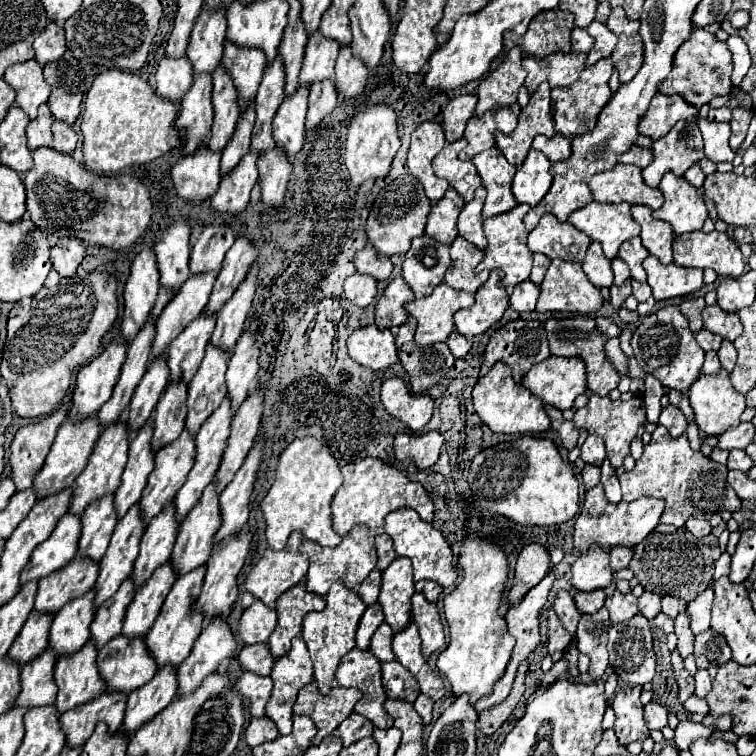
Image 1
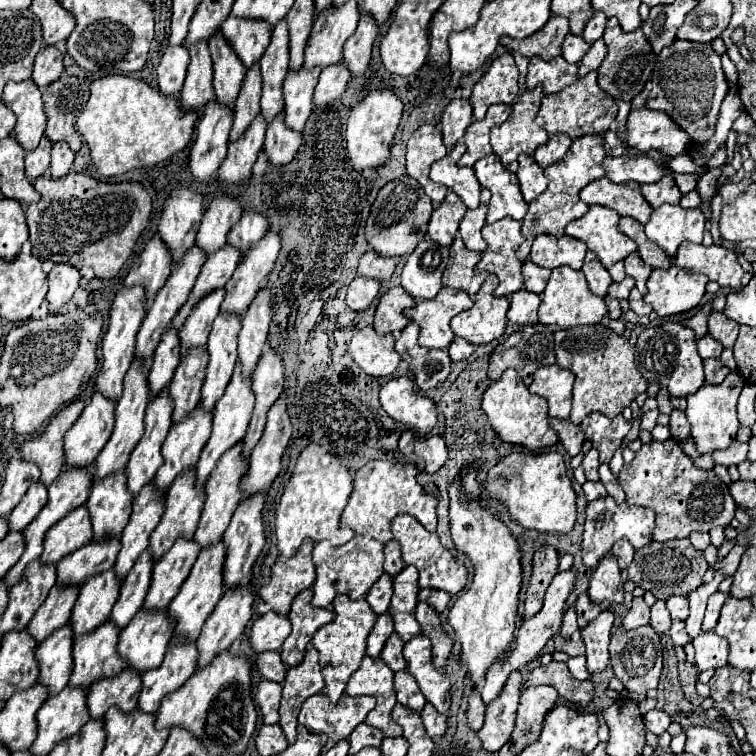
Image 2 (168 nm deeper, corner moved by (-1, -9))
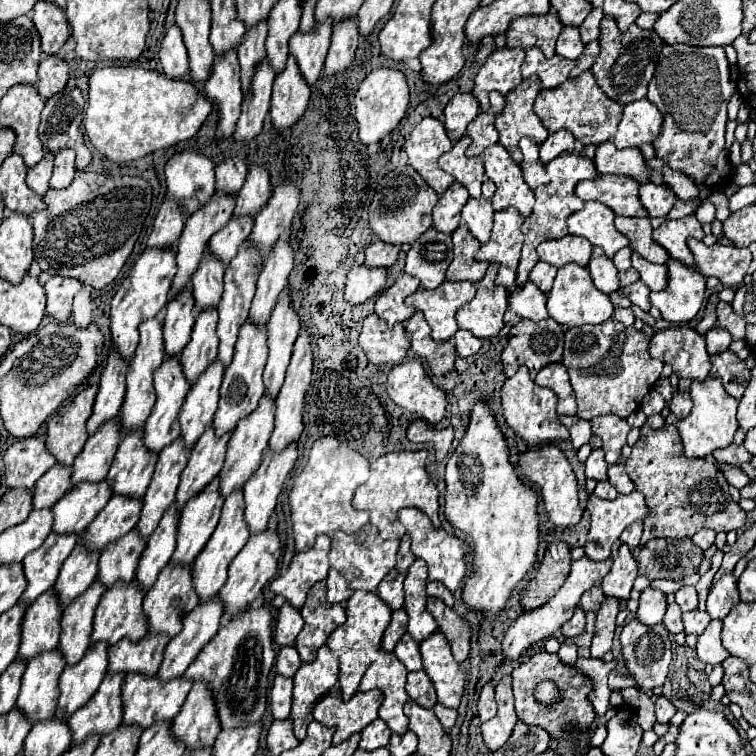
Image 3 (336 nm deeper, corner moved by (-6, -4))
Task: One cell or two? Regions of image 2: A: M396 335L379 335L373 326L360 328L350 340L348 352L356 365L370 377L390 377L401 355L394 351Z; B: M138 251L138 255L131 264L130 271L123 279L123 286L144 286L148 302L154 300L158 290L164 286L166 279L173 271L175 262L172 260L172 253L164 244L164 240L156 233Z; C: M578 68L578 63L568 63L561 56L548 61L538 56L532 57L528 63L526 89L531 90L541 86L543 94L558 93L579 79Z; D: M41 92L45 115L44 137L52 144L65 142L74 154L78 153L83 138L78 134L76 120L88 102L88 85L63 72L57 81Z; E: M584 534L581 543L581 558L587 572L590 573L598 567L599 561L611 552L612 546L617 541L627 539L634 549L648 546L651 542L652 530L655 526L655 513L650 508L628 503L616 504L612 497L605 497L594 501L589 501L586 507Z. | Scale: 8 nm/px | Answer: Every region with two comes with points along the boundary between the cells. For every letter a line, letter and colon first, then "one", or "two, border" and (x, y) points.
A: one
B: one
C: one
D: one
E: one

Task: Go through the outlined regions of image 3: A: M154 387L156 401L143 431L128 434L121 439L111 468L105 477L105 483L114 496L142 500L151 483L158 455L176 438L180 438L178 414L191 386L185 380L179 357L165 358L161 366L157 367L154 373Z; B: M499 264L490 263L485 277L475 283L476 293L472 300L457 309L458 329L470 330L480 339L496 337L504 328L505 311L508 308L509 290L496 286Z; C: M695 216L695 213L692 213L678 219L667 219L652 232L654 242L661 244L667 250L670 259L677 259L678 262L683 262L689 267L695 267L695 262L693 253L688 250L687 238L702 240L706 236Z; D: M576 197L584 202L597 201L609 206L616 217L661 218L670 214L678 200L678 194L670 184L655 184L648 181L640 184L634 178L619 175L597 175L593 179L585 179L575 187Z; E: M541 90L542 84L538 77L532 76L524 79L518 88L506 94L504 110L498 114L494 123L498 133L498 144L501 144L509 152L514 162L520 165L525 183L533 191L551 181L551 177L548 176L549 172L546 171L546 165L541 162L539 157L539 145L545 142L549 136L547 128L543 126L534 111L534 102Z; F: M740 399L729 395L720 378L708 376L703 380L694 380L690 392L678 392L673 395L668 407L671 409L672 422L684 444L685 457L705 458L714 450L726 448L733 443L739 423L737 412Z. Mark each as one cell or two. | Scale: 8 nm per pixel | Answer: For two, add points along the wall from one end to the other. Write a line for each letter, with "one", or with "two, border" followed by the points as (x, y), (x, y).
A: two, border (142, 431), (144, 445), (157, 455)
B: one
C: one
D: two, border (640, 184), (637, 197), (650, 217)
E: two, border (538, 146), (531, 139), (524, 136), (517, 144), (517, 148), (521, 153), (520, 164)
F: two, border (690, 392), (691, 408), (689, 413), (682, 418), (673, 418)

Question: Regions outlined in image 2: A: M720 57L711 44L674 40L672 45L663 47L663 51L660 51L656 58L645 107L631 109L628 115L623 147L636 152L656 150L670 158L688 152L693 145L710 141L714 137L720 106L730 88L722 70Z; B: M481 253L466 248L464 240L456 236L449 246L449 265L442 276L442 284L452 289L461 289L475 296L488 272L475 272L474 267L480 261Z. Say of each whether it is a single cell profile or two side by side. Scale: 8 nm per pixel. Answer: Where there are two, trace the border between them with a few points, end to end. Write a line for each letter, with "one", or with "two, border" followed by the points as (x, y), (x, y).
A: two, border (645, 107), (662, 110), (687, 135), (690, 146)
B: one

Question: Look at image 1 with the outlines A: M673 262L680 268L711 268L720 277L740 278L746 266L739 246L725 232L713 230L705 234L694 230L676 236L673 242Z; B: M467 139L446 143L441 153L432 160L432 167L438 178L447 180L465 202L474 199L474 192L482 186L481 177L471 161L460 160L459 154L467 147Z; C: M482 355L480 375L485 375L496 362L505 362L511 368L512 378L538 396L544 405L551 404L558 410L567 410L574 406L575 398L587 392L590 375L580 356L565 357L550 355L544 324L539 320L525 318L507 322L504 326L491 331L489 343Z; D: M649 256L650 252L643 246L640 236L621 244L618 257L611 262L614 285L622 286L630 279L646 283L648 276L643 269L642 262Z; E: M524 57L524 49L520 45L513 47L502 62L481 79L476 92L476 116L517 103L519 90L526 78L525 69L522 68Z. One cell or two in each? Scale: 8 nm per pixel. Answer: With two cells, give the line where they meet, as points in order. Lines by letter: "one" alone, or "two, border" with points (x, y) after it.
A: one
B: one
C: two, border (549, 355), (537, 363), (520, 380), (521, 382)
D: two, border (618, 256), (628, 267), (631, 278)
E: one

